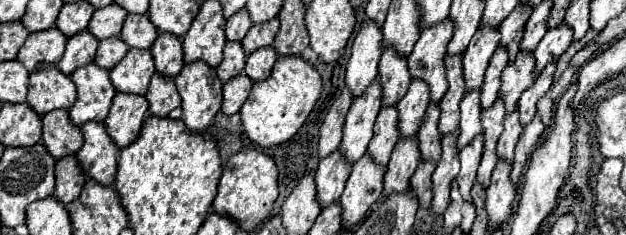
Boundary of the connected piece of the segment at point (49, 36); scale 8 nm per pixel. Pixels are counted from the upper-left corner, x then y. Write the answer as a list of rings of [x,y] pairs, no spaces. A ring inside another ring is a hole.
[[[55,28],[31,32],[21,46],[17,60],[23,62],[29,72],[35,72],[43,64],[57,64],[65,52],[65,42],[67,38]]]

